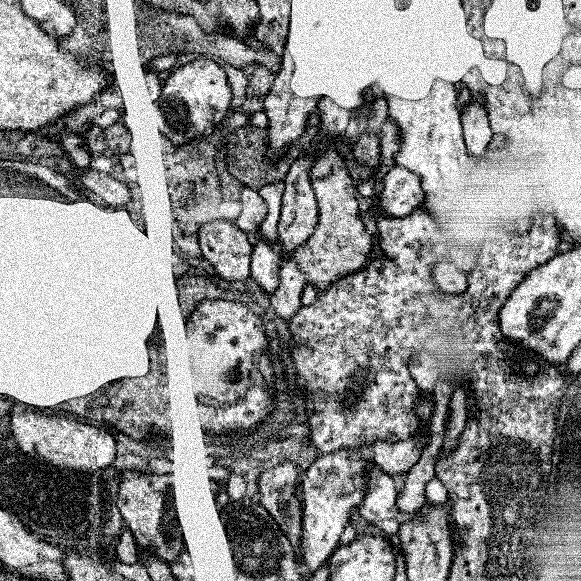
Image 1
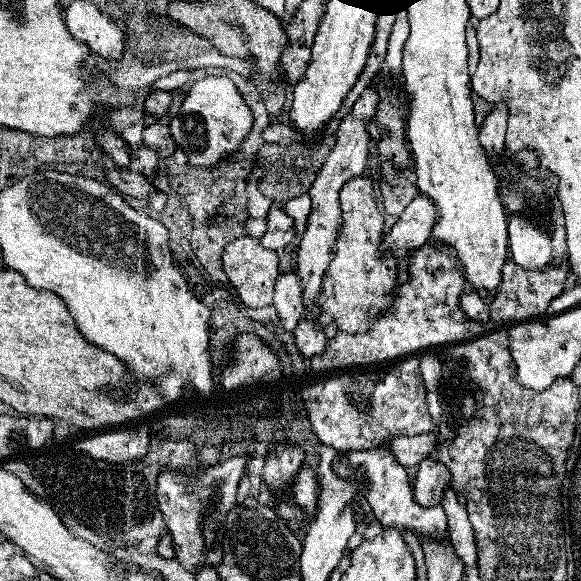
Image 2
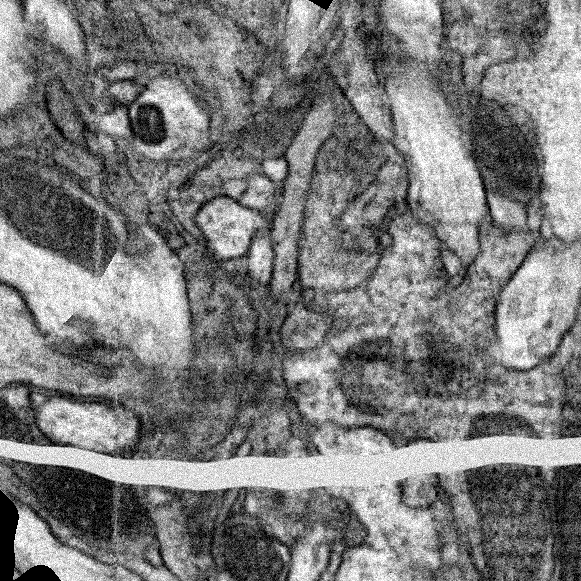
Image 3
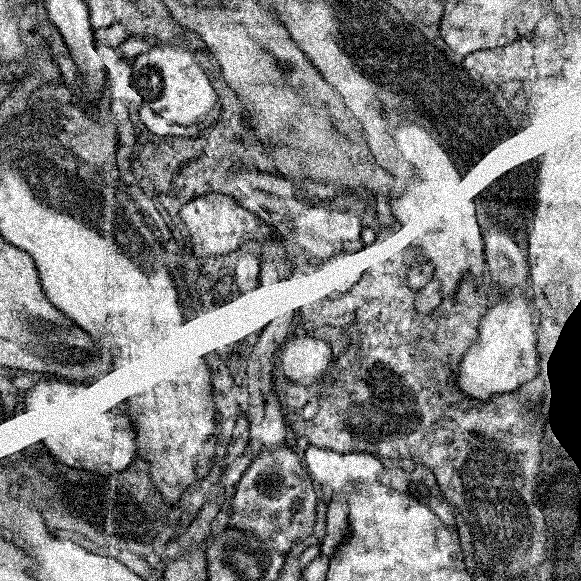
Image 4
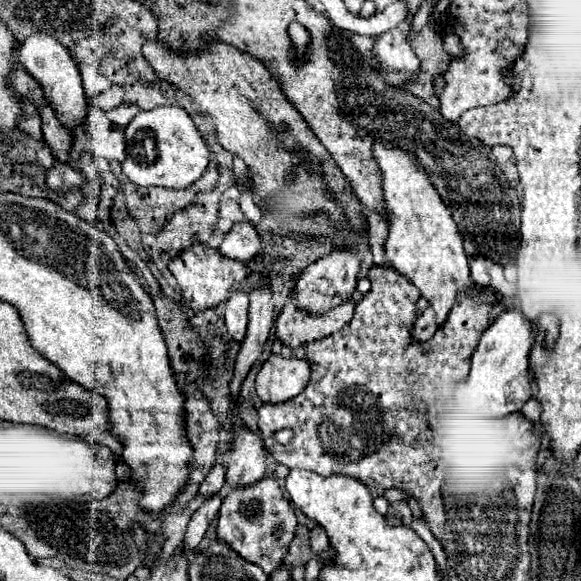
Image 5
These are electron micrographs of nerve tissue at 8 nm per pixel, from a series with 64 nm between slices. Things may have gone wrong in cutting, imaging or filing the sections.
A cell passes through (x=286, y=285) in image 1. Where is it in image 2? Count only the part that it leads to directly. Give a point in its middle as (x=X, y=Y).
(x=310, y=338)

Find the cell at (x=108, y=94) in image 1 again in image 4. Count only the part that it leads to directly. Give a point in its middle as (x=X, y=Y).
(x=136, y=46)

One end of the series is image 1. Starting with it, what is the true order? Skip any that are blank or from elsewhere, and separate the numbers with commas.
1, 2, 3, 5, 4

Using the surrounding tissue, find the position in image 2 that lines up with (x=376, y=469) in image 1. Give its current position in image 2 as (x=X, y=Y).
(x=387, y=467)

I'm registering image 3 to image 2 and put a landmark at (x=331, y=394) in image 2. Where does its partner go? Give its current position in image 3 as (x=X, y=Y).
(x=319, y=380)

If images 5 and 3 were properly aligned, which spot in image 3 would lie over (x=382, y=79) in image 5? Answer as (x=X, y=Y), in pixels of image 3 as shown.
(x=403, y=26)

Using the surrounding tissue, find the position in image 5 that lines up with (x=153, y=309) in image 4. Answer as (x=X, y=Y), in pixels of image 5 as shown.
(x=143, y=361)

